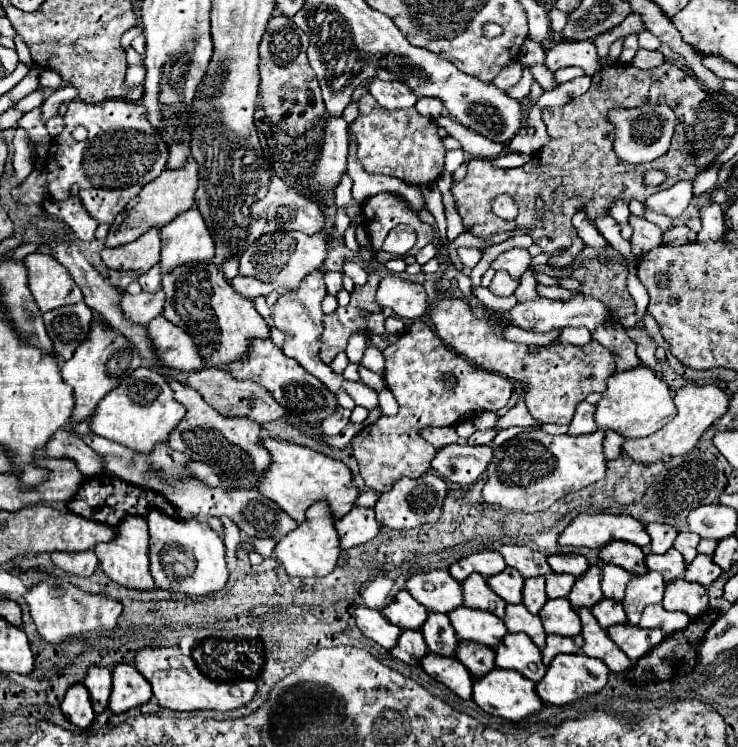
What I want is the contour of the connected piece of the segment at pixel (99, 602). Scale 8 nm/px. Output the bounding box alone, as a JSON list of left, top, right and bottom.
[25,578,121,646]

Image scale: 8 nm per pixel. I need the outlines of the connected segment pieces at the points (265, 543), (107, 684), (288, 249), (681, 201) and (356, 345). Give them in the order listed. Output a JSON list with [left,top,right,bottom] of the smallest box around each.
[[253,538,277,558],[85,666,113,714],[239,232,327,290],[645,182,693,218],[345,332,365,362]]

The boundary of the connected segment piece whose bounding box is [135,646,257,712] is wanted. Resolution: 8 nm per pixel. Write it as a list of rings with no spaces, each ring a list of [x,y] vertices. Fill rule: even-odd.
[[[177,646],[171,648],[143,648],[137,652],[135,668],[149,680],[153,696],[159,700],[161,708],[169,710],[213,710],[213,712],[231,712],[253,702],[257,694],[255,680],[241,682],[215,682],[207,678],[195,664],[191,656],[185,656]]]

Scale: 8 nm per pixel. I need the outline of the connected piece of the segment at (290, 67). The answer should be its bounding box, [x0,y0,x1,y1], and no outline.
[259,14,325,136]

